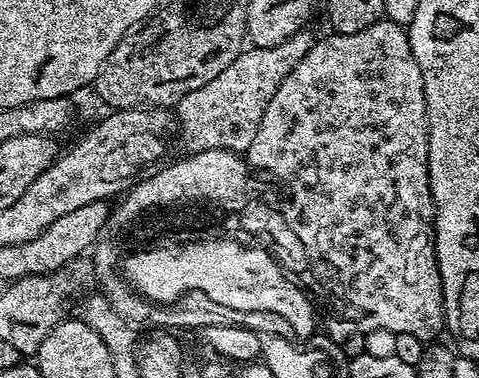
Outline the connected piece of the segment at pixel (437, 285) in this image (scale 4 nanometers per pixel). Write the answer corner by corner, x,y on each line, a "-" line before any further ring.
383,17
376,25
368,25
368,29
360,29
360,33
327,34
327,39
319,38
312,49
284,77
280,89
272,96
268,110
264,113
264,121
260,121
260,129
256,129
256,137
252,145
244,152
244,158
251,168
267,171
274,179
279,179
290,190
288,202
298,211
298,231
302,231
302,239
306,243
314,243
318,247
318,255
326,255
330,263
338,263
342,267
342,275
352,289
350,301
356,307
362,307
372,313
364,313
364,337
370,337
375,331
390,331
394,335
412,333
412,337
423,341
437,340
446,326
446,310
442,296
440,269
436,261
436,245
434,244
434,198
430,188
428,173
428,121
426,120
426,102
424,101
424,77
420,77
420,65
416,65
416,57
412,57
412,45
407,28
396,25
392,20

